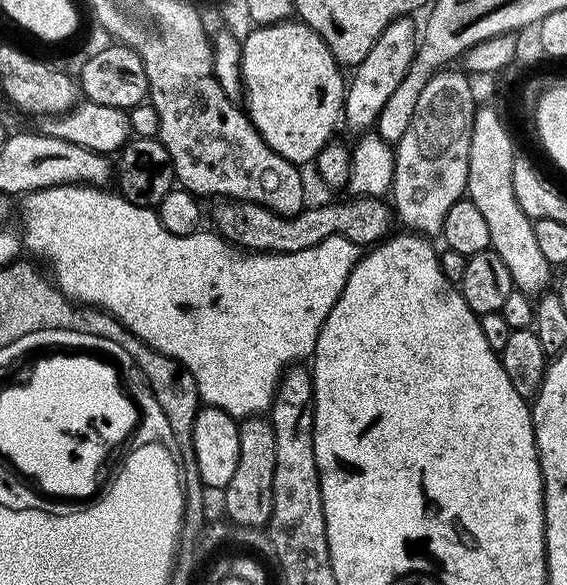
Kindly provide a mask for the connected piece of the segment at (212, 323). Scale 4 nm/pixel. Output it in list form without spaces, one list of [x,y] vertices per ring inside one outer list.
[[[60,184],[57,188],[40,188],[38,192],[29,192],[26,193],[22,197],[23,200],[23,236],[21,235],[21,244],[24,249],[27,248],[32,252],[35,257],[40,261],[48,260],[51,263],[51,268],[49,267],[50,275],[53,277],[53,283],[56,288],[59,289],[60,292],[63,293],[64,296],[69,300],[74,300],[77,304],[82,304],[84,306],[90,306],[92,308],[98,308],[102,311],[108,312],[108,314],[114,318],[114,320],[118,320],[120,324],[123,325],[124,328],[128,328],[133,335],[139,339],[143,340],[149,347],[154,348],[156,352],[161,353],[163,356],[167,356],[170,360],[175,360],[179,363],[181,367],[183,367],[192,378],[195,379],[195,385],[197,386],[197,390],[199,391],[199,399],[202,401],[204,405],[210,406],[212,408],[220,408],[221,410],[225,410],[225,414],[229,414],[230,416],[234,416],[236,418],[246,418],[249,416],[257,416],[263,413],[266,413],[268,409],[271,407],[271,403],[273,402],[273,398],[275,397],[275,389],[279,386],[279,381],[283,379],[283,373],[287,371],[288,368],[292,367],[296,362],[303,362],[308,359],[315,351],[315,343],[317,342],[317,338],[319,337],[319,331],[321,330],[321,326],[325,322],[325,318],[329,314],[329,310],[333,310],[333,306],[337,302],[337,298],[341,298],[341,294],[345,290],[345,284],[347,279],[349,278],[352,270],[355,269],[355,265],[359,263],[361,259],[361,248],[355,245],[353,242],[346,240],[346,238],[341,236],[331,236],[329,238],[325,238],[323,242],[317,243],[311,249],[305,250],[297,250],[296,253],[285,253],[285,252],[277,252],[274,254],[244,254],[242,251],[236,250],[232,247],[231,244],[227,243],[226,240],[223,239],[220,235],[216,234],[214,231],[209,230],[200,230],[198,232],[194,232],[193,234],[189,234],[188,236],[178,236],[177,234],[169,234],[169,230],[165,230],[164,228],[158,226],[152,226],[152,228],[146,228],[147,220],[145,217],[144,209],[138,208],[137,206],[133,206],[131,203],[126,200],[123,195],[118,194],[116,191],[107,192],[111,190],[104,190],[99,186],[84,186],[82,184]]]

